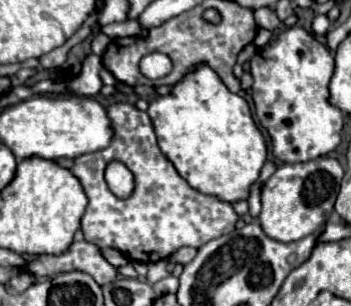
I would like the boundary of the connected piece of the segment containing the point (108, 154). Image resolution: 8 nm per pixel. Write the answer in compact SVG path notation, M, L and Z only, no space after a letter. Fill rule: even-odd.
M113 104L107 110L109 110L109 118L113 118L113 132L115 132L111 146L107 146L105 150L99 150L97 154L85 154L81 158L75 158L75 166L71 168L71 172L79 178L81 186L85 188L85 194L89 198L89 204L81 218L81 232L85 234L87 242L97 244L99 248L115 248L115 250L123 252L129 260L151 264L151 262L169 258L173 252L177 252L183 246L201 248L205 242L235 230L239 216L235 214L233 206L227 202L221 202L213 196L193 190L177 174L173 164L163 156L163 152L157 146L155 130L153 130L153 124L151 124L151 118L147 112L137 110L133 104ZM111 160L121 160L135 176L135 190L133 190L131 198L127 198L127 200L119 200L107 188L107 182L103 180L103 170Z

